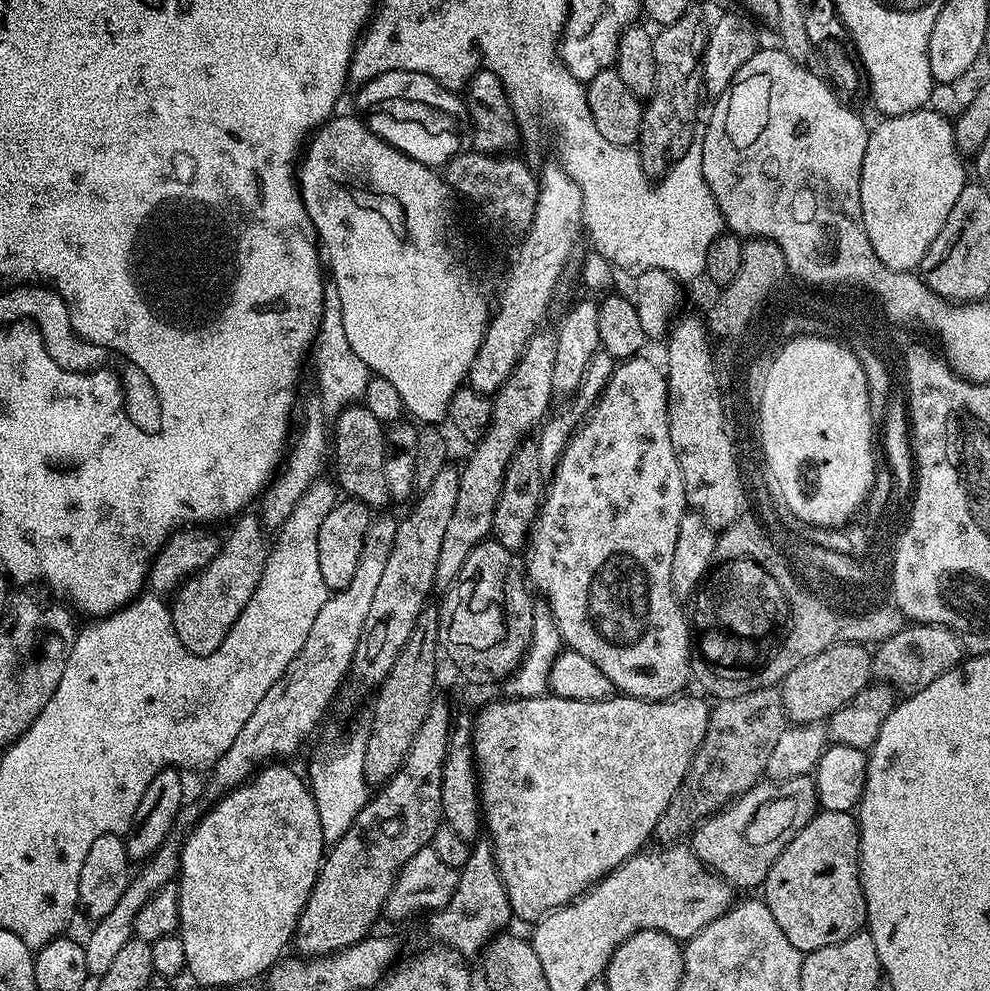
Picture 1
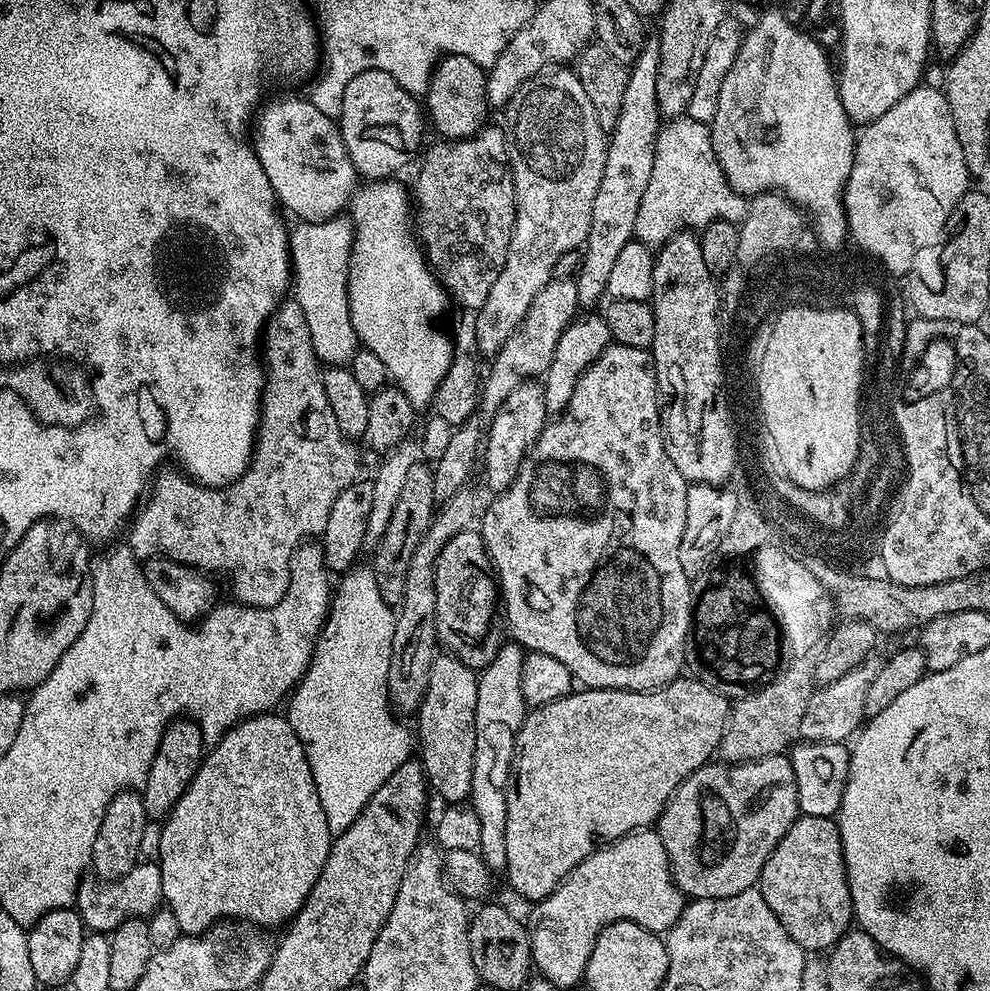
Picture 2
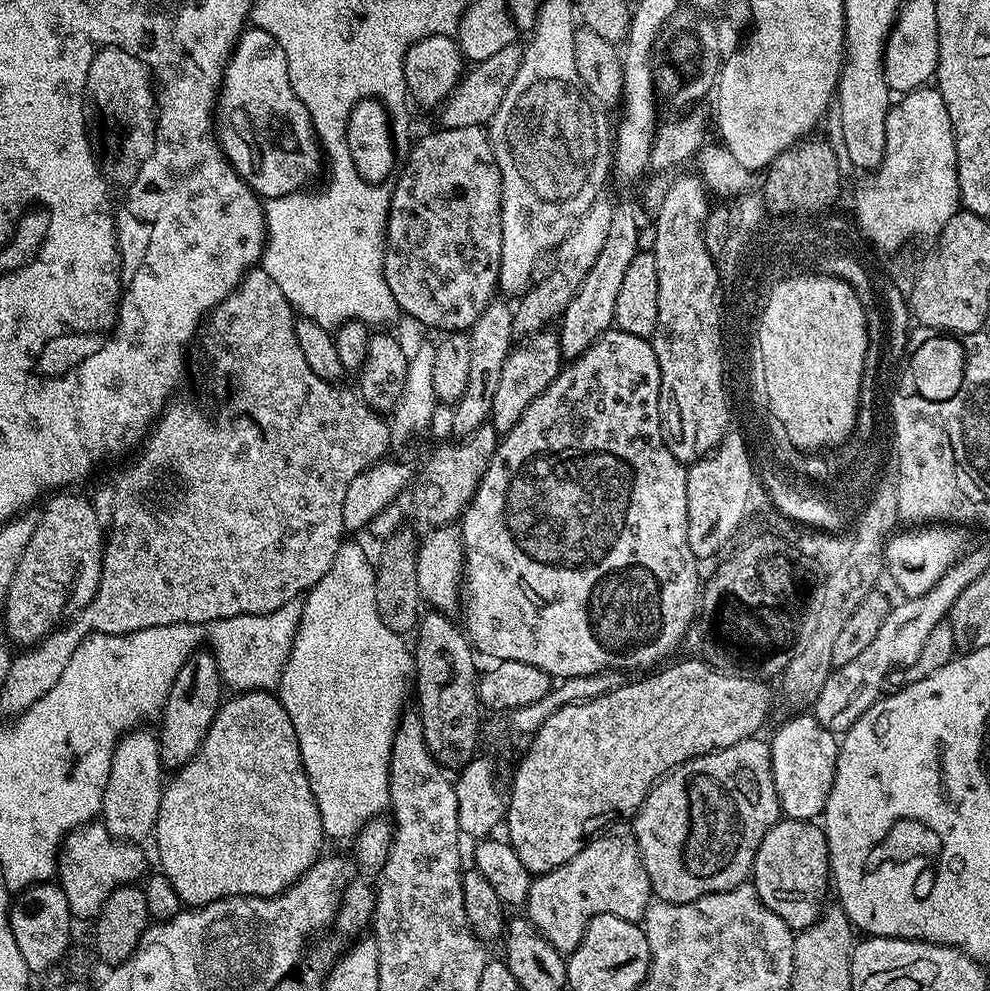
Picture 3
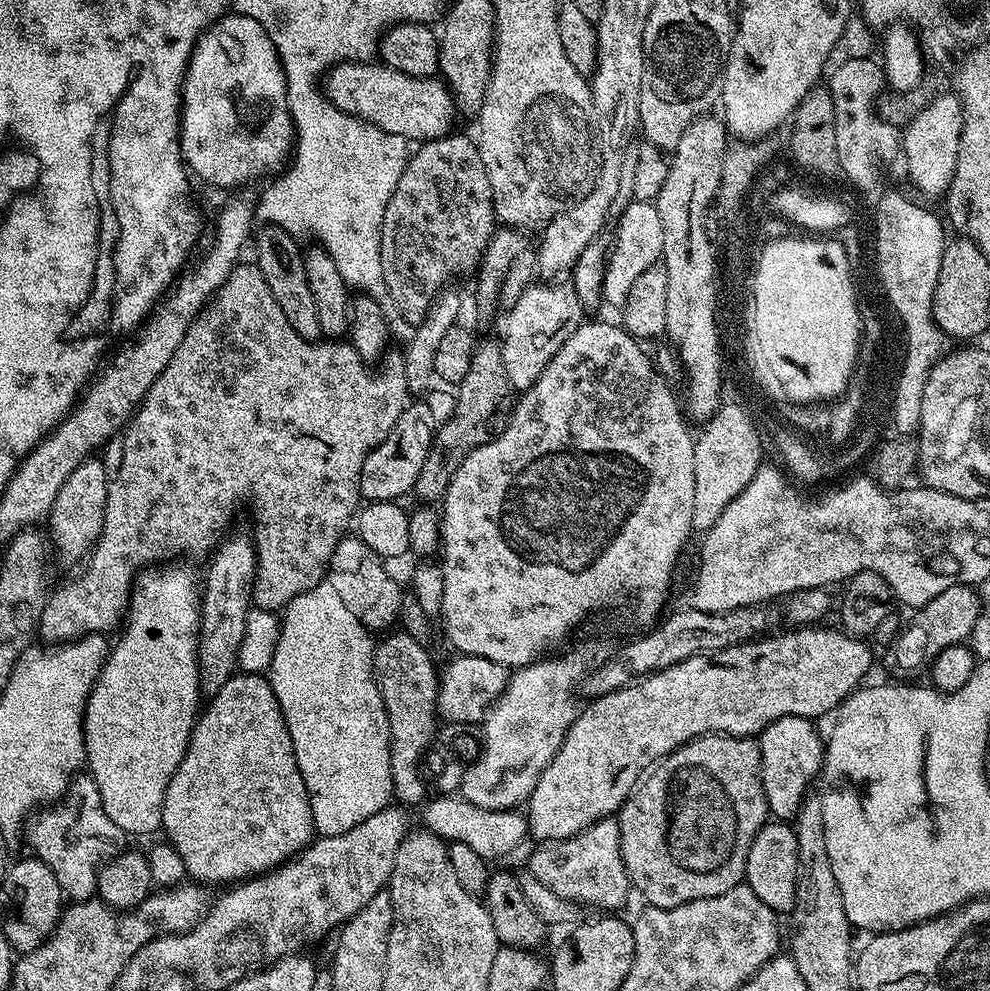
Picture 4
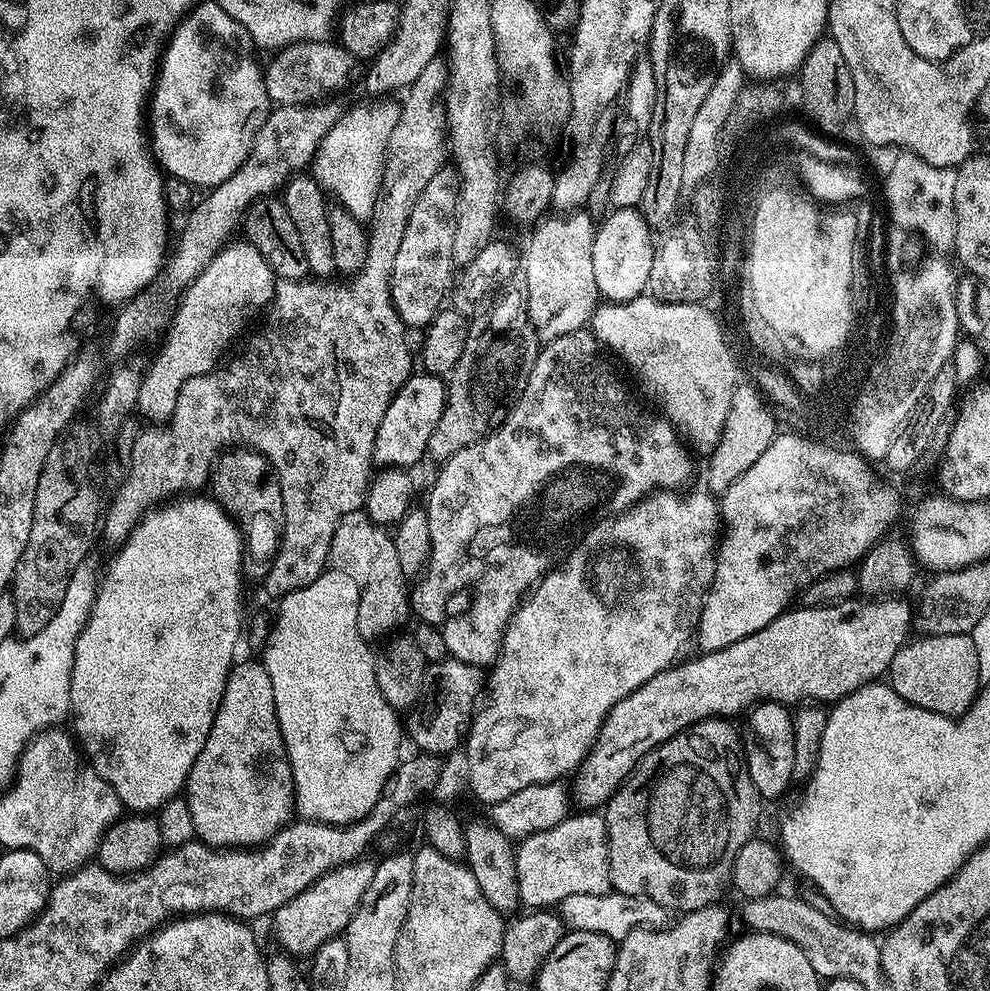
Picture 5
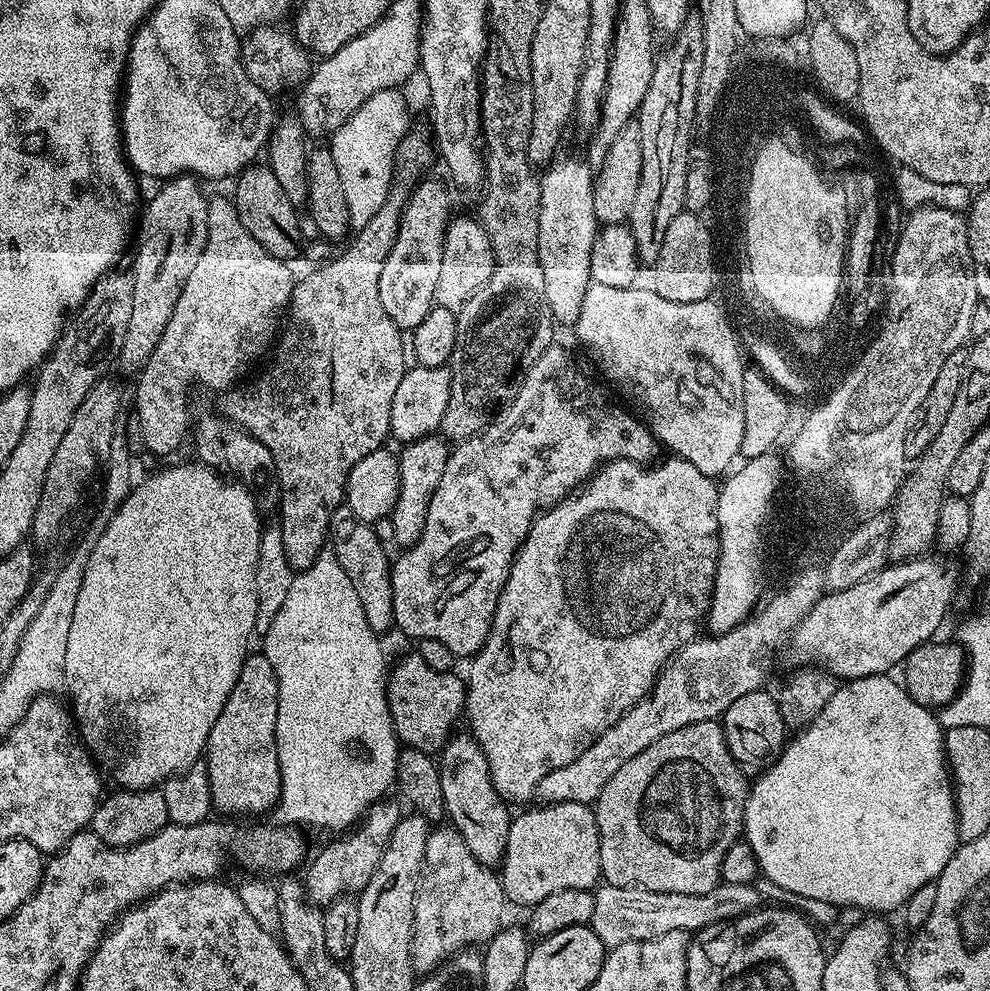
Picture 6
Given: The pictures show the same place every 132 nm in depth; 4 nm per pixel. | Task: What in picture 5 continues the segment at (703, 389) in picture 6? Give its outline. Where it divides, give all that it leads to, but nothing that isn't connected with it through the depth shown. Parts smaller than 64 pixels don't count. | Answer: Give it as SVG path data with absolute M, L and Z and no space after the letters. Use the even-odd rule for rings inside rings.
M651 294L634 297L624 303L601 303L592 313L590 330L609 351L614 350L640 375L640 380L660 399L663 415L671 420L677 432L686 437L693 449L716 447L724 429L730 398L735 390L736 360L724 341L726 332L721 321L703 303L664 304Z

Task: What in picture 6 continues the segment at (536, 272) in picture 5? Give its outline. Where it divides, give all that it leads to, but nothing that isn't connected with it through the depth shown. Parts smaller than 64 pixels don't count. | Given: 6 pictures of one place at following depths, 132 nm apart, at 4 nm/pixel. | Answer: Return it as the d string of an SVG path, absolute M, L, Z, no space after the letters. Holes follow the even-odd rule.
M563 154L557 155L540 176L538 258L544 275L546 302L557 325L576 325L582 300L589 284L593 282L590 258L598 233L592 193L593 179L594 173L587 160L579 155Z

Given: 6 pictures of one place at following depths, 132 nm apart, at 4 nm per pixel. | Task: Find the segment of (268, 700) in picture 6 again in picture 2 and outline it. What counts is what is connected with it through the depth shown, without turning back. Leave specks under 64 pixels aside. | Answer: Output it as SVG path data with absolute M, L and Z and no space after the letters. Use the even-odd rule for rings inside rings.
M261 714L249 716L235 724L223 738L215 741L214 746L207 749L206 755L200 762L200 768L192 776L188 788L178 798L163 821L164 829L160 832L160 857L158 863L162 874L163 903L178 918L181 933L199 934L207 931L213 924L218 924L225 918L235 918L257 926L264 924L280 924L291 921L296 911L306 902L314 882L318 882L318 874L322 874L322 866L326 866L328 851L332 848L334 834L330 826L326 826L326 814L322 810L322 802L318 802L318 790L310 774L310 762L306 758L303 742L294 734L287 715L272 716L276 714Z

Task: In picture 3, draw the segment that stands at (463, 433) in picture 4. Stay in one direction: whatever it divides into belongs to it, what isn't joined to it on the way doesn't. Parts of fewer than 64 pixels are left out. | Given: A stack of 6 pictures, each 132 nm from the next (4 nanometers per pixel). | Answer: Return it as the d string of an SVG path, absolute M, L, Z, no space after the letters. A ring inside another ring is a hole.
M491 422L478 426L469 436L461 436L451 441L453 444L440 444L428 456L428 461L421 466L420 472L415 473L410 485L412 492L412 516L424 527L424 530L433 528L445 528L447 524L459 521L464 515L464 509L474 498L474 494L480 485L482 474L488 468L490 458L496 452L498 433Z

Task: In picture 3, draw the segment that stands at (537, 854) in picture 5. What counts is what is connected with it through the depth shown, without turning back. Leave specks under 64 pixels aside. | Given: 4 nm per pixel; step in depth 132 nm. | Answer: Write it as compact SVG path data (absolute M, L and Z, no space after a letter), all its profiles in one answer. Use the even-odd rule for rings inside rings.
M624 822L613 824L616 825L605 836L600 836L597 840L589 839L569 864L565 864L563 868L555 868L553 872L539 873L530 886L526 905L527 919L532 921L532 925L561 954L570 954L576 949L578 942L582 942L582 934L586 926L598 914L614 914L618 918L640 922L643 921L644 911L653 899L650 878L642 866L642 858L631 827Z

